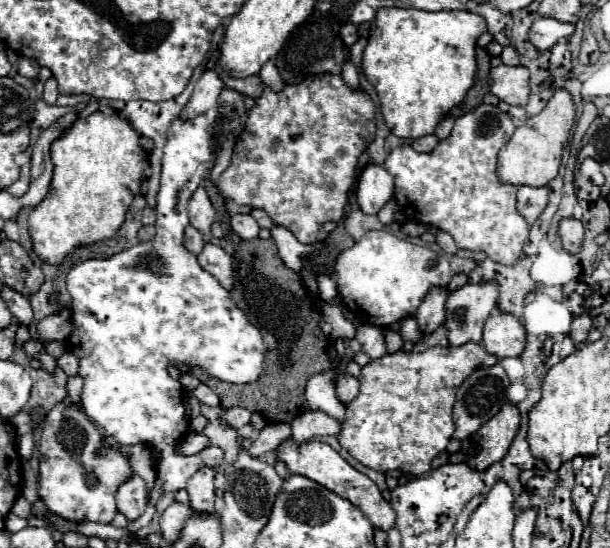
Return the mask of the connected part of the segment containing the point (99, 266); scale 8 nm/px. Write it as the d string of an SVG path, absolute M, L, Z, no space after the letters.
M200 115L192 121L174 121L162 157L160 191L156 195L156 235L150 241L142 241L112 257L80 261L66 275L66 287L72 295L72 333L66 339L66 349L80 361L78 375L84 379L82 409L98 429L112 435L118 443L148 443L156 461L156 479L162 481L162 493L184 489L186 481L196 471L204 467L216 469L224 461L224 451L216 445L210 445L196 455L178 455L178 445L190 431L190 423L182 403L186 389L168 375L168 367L180 363L188 367L196 365L212 377L220 377L220 381L242 385L258 379L266 351L260 331L248 321L238 305L234 305L230 293L198 265L196 255L184 247L184 229L188 225L186 205L214 163L214 129L210 129L206 117Z

